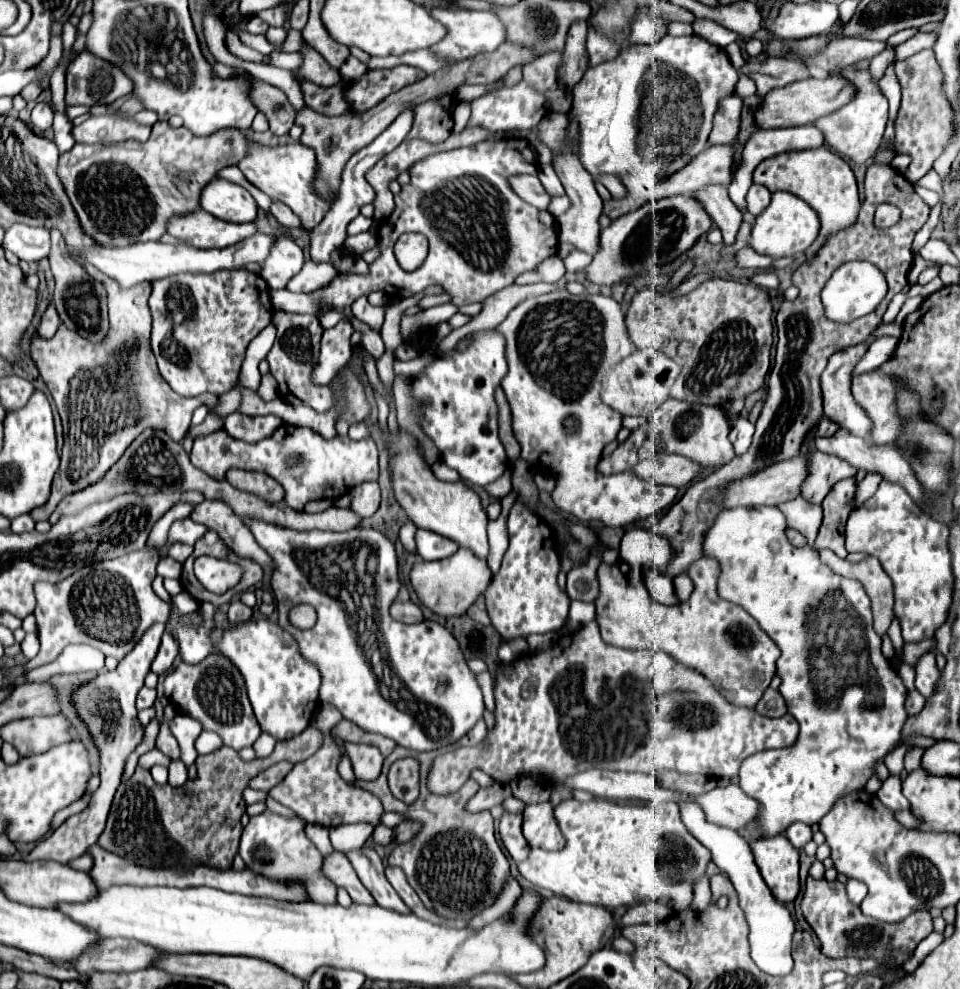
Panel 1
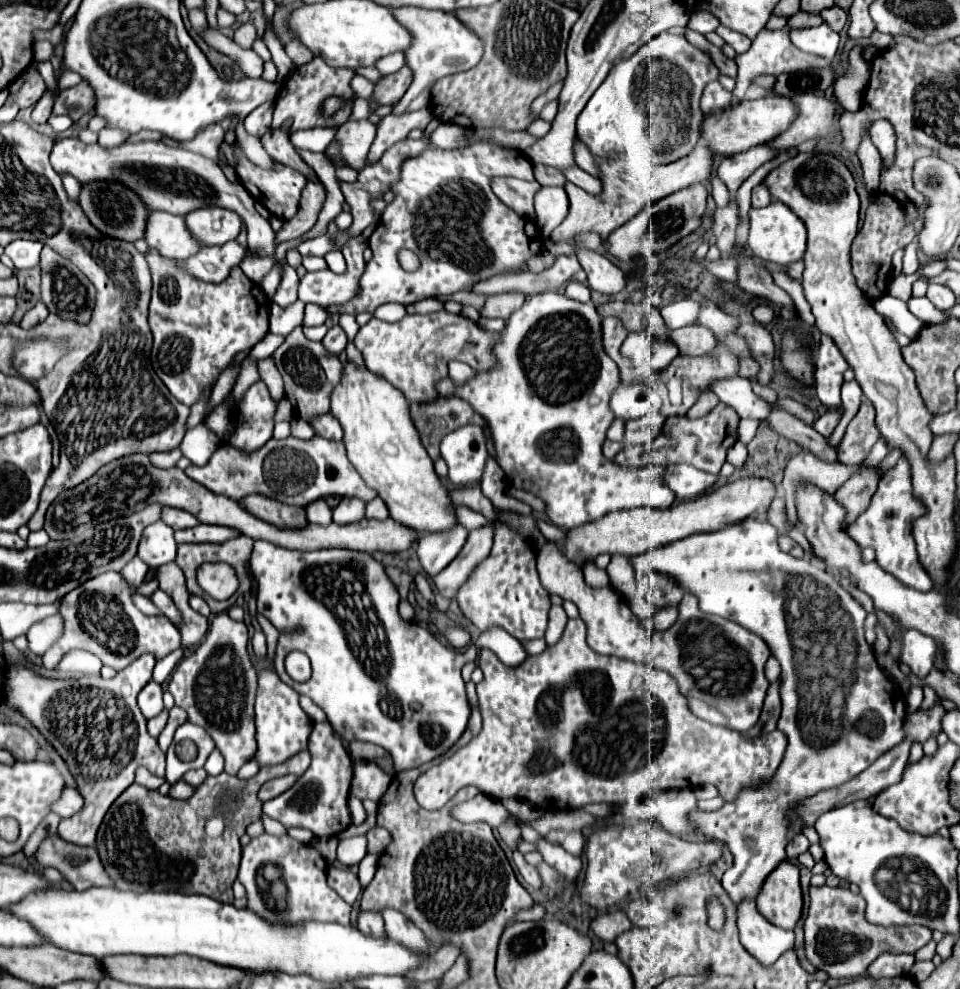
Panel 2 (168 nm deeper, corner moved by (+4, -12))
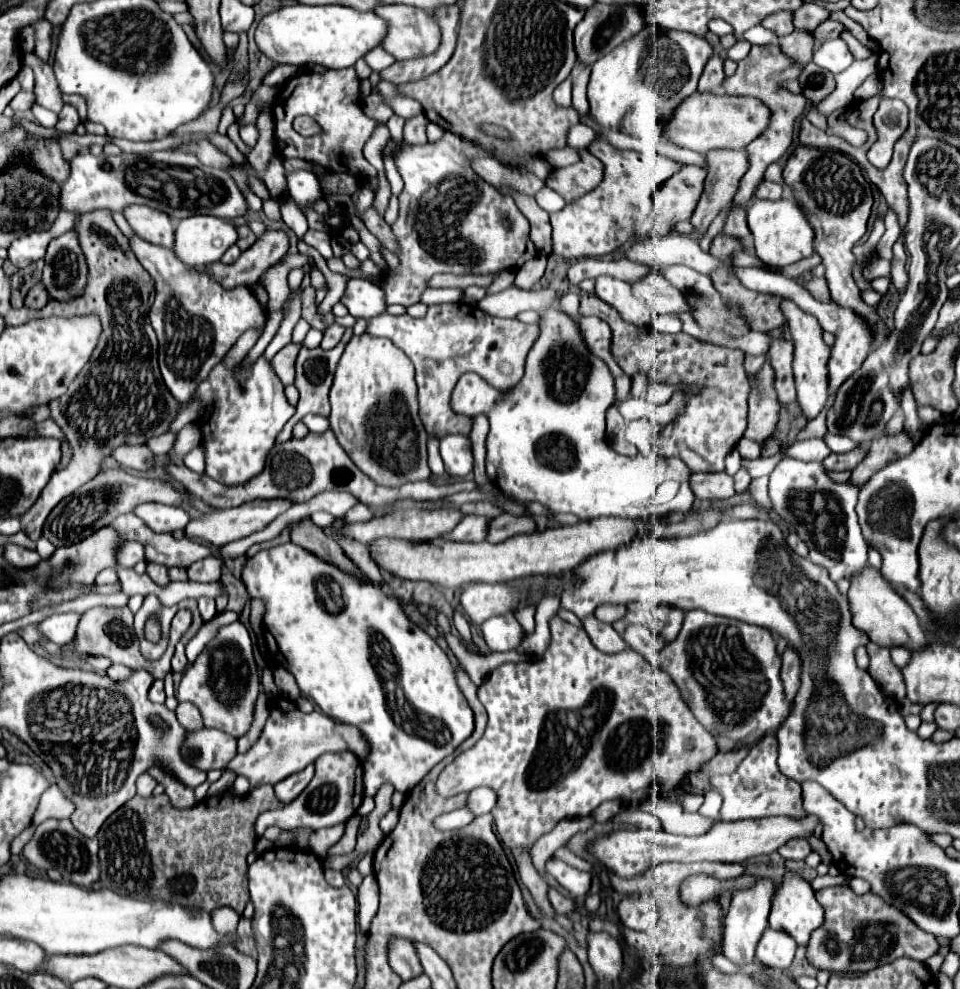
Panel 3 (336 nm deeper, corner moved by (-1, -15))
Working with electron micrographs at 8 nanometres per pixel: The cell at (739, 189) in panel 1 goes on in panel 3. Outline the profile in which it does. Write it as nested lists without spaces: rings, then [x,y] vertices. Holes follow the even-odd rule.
[[[709,151],[705,155],[705,161],[707,161],[707,177],[705,177],[705,185],[703,185],[703,195],[691,215],[691,225],[693,225],[693,231],[691,233],[681,233],[683,237],[689,237],[693,241],[699,241],[701,235],[705,235],[707,227],[711,225],[711,221],[715,219],[715,215],[719,213],[719,209],[723,207],[729,207],[733,197],[735,197],[735,191],[739,187],[739,179],[745,175],[747,171],[747,151]]]

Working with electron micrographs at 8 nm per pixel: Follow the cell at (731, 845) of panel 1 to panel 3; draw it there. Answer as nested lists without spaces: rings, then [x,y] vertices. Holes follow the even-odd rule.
[[[771,927],[765,929],[759,945],[757,945],[757,961],[763,967],[771,969],[787,969],[793,961],[797,943],[787,933],[773,931]]]

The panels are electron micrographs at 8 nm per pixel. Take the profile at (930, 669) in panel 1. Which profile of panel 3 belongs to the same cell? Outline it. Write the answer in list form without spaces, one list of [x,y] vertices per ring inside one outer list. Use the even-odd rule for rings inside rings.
[[[867,565],[849,579],[851,587],[847,591],[847,601],[851,607],[851,621],[855,627],[867,633],[867,637],[883,647],[905,647],[909,651],[919,649],[927,643],[925,631],[911,609],[911,605],[895,591],[895,587],[881,575],[879,569]]]

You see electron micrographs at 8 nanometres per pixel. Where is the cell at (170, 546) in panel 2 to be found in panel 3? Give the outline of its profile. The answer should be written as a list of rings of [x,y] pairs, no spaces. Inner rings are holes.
[[[123,543],[123,547],[119,547],[121,567],[133,567],[137,561],[143,561],[143,559],[145,559],[145,553],[141,543]]]

